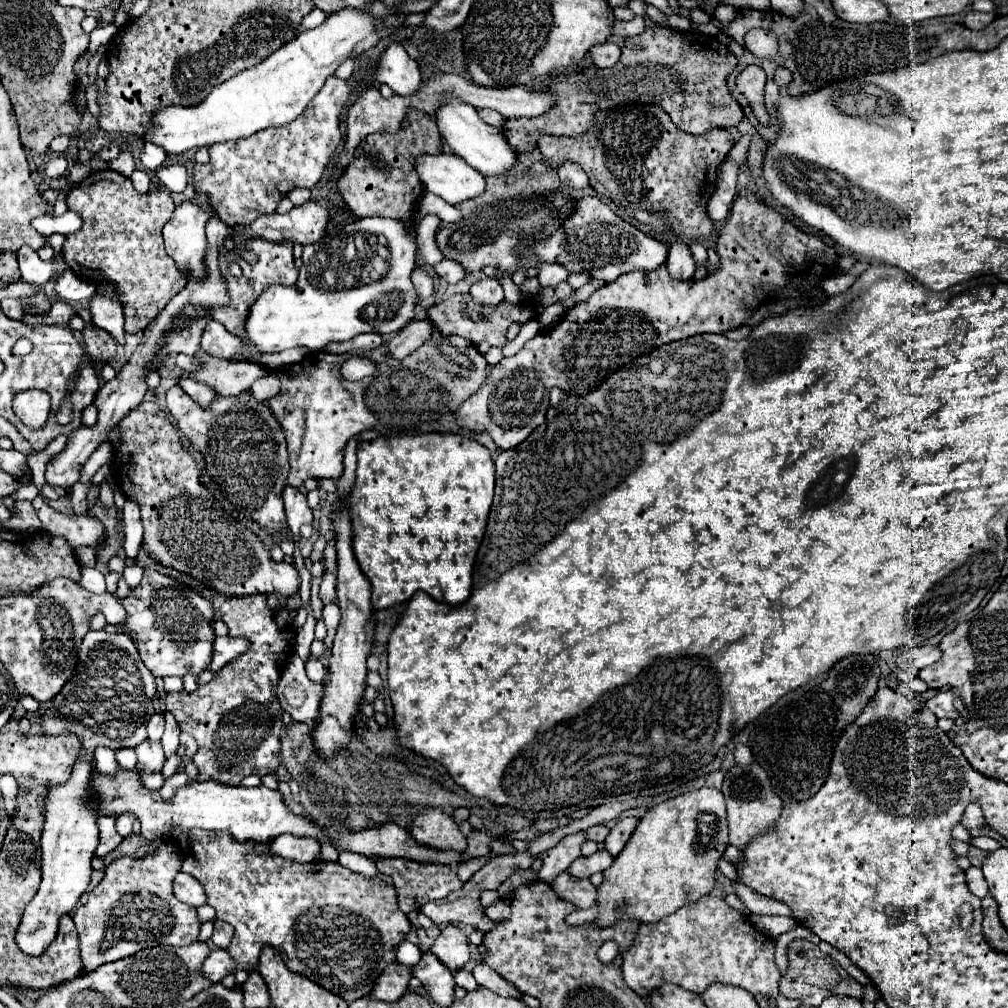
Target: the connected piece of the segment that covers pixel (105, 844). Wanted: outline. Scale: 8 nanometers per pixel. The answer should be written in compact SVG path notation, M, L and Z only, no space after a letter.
M98 816L98 828L100 828L100 844L96 850L98 858L104 858L122 842L122 836L116 832L114 822L116 822L116 816Z

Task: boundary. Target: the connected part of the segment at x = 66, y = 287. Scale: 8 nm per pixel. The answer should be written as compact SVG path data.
M64 270L54 284L54 292L66 302L82 302L92 298L92 284L76 278L70 270Z

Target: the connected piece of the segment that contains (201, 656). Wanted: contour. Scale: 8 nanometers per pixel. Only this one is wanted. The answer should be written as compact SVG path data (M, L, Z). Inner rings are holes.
M146 570L142 584L130 590L130 596L122 600L122 604L128 612L128 622L126 622L128 634L134 634L138 638L136 648L142 656L142 662L154 676L180 676L182 678L188 672L198 676L200 672L208 668L210 656L212 656L212 642L214 642L214 630L210 628L214 610L206 598L192 592L188 586L184 586L182 582L174 578L166 578L158 574L156 570Z

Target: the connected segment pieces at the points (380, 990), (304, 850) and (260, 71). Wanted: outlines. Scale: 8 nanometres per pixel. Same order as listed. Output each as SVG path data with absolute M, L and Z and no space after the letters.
M398 962L390 964L382 972L382 976L376 980L372 998L382 1000L382 1002L396 1002L402 994L408 992L410 978L412 978L412 970L408 966L402 966Z
M282 834L272 842L272 852L294 862L314 862L320 858L320 842L316 838Z
M340 8L320 26L300 32L292 42L268 56L262 64L252 66L216 86L202 104L190 108L170 106L158 110L152 126L140 136L140 140L150 140L162 146L166 154L176 156L190 148L208 148L216 142L242 140L270 126L276 128L290 124L306 110L308 102L320 92L326 78L334 74L342 62L356 58L376 46L382 38L398 30L404 20L406 14L400 12L392 12L376 20L364 8Z

